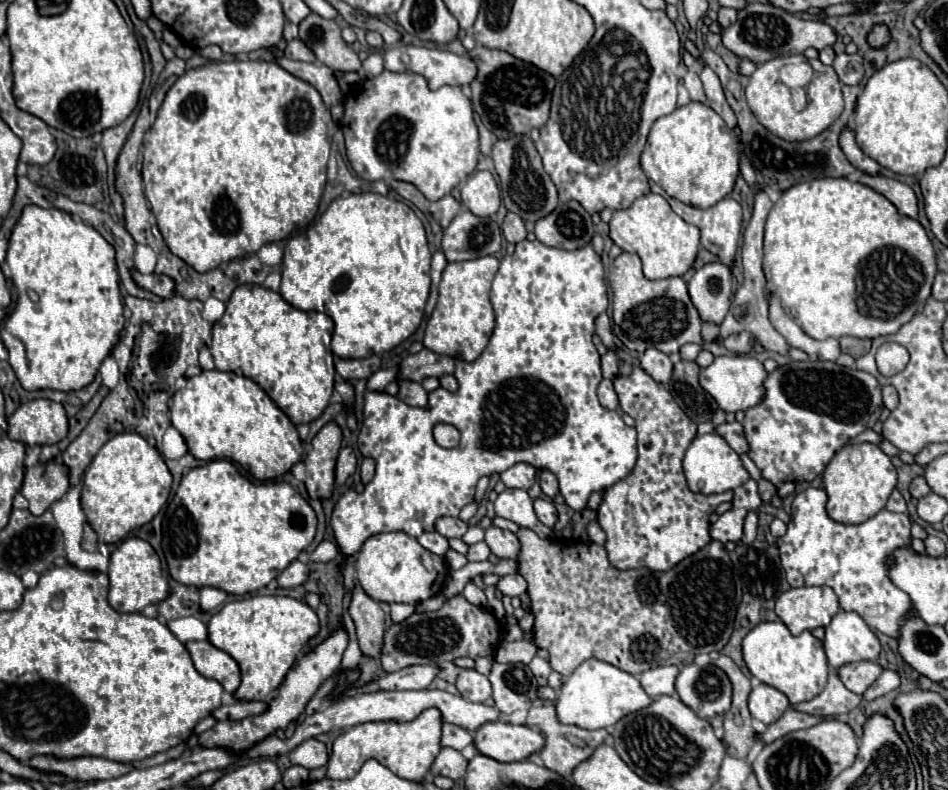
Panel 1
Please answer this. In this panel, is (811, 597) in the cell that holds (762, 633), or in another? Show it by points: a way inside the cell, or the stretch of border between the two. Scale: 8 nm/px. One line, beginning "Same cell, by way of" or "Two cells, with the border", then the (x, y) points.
Two cells, with the border (775, 622), (783, 622), (793, 636), (799, 636), (799, 634), (808, 630), (811, 631), (813, 636), (823, 641)

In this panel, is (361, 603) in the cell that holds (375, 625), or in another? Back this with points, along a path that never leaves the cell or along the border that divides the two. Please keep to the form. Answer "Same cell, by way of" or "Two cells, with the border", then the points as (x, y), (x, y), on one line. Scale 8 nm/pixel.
Same cell, by way of (374, 612)

